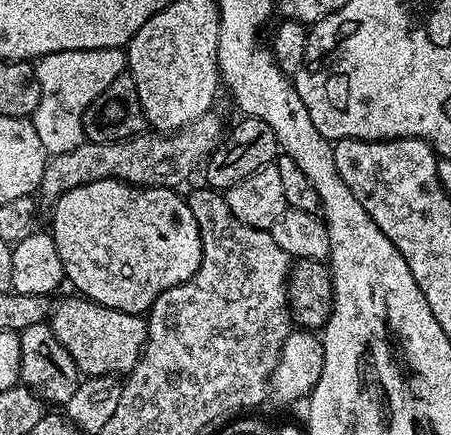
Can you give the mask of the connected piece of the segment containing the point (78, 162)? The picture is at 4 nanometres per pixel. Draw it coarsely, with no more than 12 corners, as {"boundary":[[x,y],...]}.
{"boundary":[[215,111],[177,132],[51,157],[39,195],[95,180],[179,189],[220,147]]}

